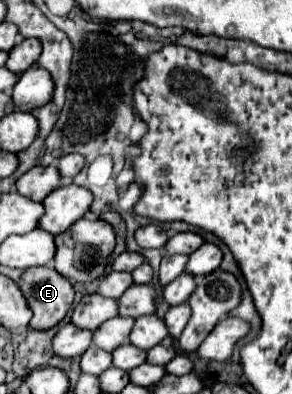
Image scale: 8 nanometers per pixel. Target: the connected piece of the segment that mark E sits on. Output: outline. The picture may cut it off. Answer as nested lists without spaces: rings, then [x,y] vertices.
[[[30,267],[22,273],[20,291],[32,309],[30,329],[50,329],[64,319],[72,301],[74,289],[66,277],[54,267]]]

